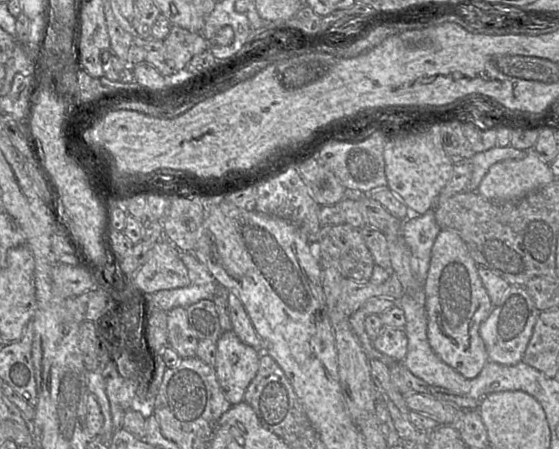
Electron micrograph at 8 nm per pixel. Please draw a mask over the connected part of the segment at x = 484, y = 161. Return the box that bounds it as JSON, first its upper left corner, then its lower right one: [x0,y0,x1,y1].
[465,146,526,192]

